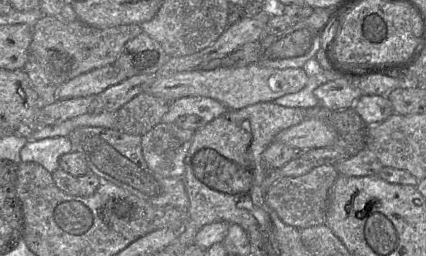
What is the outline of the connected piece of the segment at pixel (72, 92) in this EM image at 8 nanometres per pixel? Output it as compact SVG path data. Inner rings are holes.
M109 64L58 85L55 90L55 100L97 95L124 79L126 79L125 74L113 64Z

